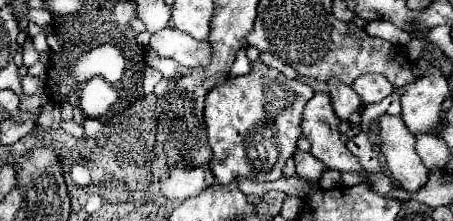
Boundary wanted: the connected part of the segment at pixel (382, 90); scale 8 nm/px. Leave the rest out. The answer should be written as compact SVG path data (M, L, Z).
M370 73L370 75L358 77L358 79L354 81L352 89L360 95L360 99L362 99L364 105L368 105L368 103L378 103L378 101L382 101L384 97L388 97L390 93L394 93L394 85L392 85L386 77L378 75L378 73Z

